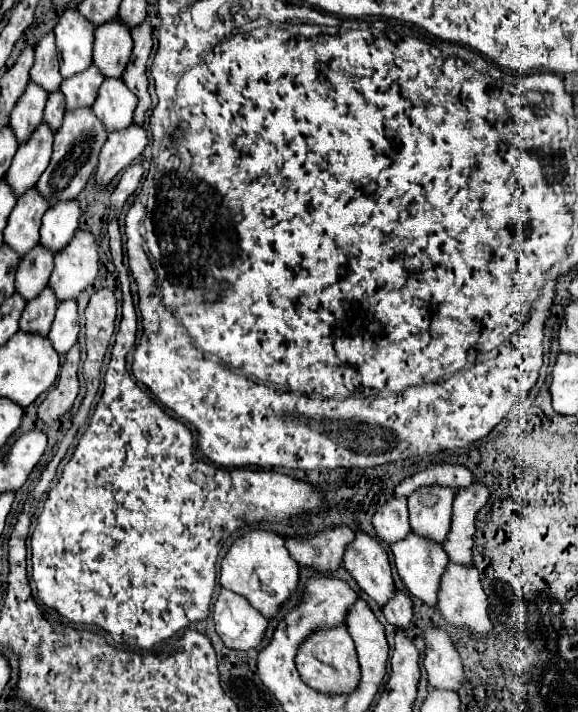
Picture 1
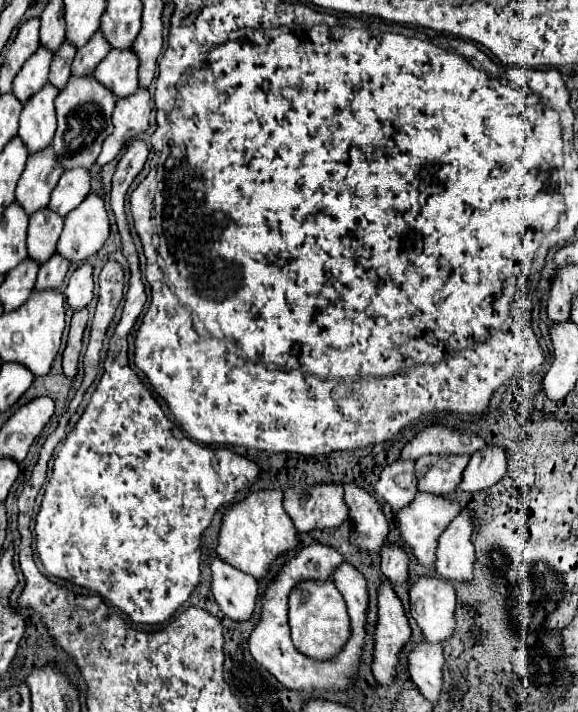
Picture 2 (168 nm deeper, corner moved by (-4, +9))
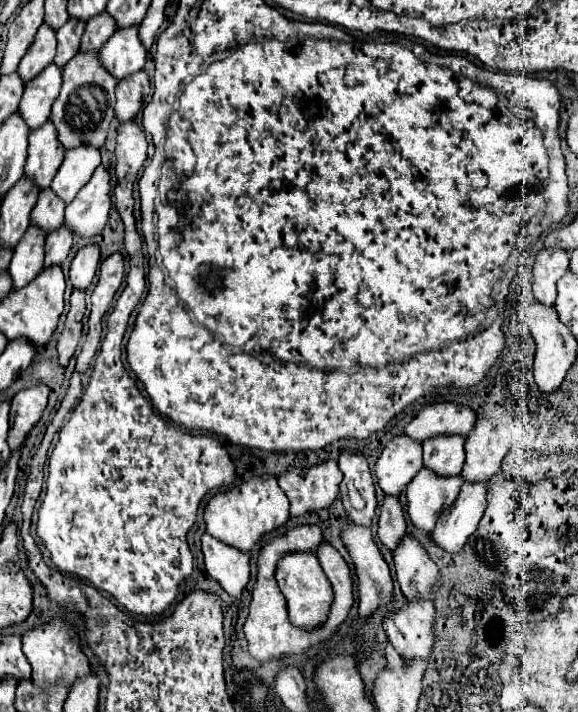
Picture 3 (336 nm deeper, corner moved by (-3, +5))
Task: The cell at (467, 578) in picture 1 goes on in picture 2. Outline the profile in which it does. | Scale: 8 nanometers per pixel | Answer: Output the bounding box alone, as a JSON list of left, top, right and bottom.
[435,511,477,583]

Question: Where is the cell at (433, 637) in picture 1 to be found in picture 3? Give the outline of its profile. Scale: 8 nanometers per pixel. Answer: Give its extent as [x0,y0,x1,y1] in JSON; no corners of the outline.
[394,533,440,601]

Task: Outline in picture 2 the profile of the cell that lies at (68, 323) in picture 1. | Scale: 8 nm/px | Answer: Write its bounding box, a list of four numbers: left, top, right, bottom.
[63,263,93,313]

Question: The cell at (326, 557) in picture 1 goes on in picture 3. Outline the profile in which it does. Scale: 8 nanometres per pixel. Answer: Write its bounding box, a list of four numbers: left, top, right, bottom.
[278,459,342,517]

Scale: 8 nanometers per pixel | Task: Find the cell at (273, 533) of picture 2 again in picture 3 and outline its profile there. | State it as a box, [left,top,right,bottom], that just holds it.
[204,473,290,551]

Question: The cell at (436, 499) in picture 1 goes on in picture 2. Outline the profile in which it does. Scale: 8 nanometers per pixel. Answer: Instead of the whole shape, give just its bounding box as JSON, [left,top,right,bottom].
[415,455,469,495]

